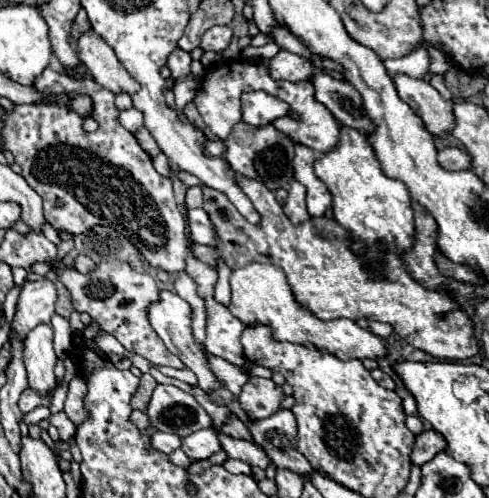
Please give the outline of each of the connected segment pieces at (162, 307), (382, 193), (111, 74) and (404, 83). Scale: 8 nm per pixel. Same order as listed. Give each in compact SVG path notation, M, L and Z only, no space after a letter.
M161 290L161 302L159 302L159 304L153 304L153 306L149 308L149 322L151 322L153 330L157 332L157 336L165 342L167 350L173 352L175 356L179 356L181 362L183 362L191 372L195 372L201 390L205 390L207 394L211 394L213 390L223 388L223 382L215 376L215 372L213 372L213 368L211 368L211 364L209 364L209 354L207 354L207 350L205 350L203 346L199 346L199 344L195 342L195 338L193 338L191 306L189 306L183 298L179 298L179 296L173 294L173 292Z
M341 124L337 146L319 156L315 162L315 174L329 186L329 192L333 194L335 220L351 232L353 240L359 240L359 244L353 244L353 250L361 254L363 248L375 244L377 240L391 242L399 254L411 248L415 228L407 186L399 180L387 178L381 172L373 148L361 132L355 132L355 128L343 128Z
M93 28L79 36L79 60L87 66L93 80L113 94L137 92L137 82L123 68L113 48L99 34L95 34Z
M409 74L393 76L395 88L403 102L407 102L415 114L425 122L433 136L445 136L453 128L453 102L443 100L441 94L423 78L413 78Z

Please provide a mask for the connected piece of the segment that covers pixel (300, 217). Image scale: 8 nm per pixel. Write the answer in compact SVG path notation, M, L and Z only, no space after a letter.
M297 180L291 182L289 198L287 198L283 210L293 224L299 224L299 222L311 218L309 212L307 212L307 206L305 206L305 192L307 192L307 188L303 188L303 184L299 184Z

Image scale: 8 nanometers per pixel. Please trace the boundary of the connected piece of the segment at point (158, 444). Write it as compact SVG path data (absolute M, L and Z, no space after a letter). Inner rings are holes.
M155 432L151 436L151 446L159 452L165 452L165 454L171 454L173 450L181 448L181 438L175 436L175 434L167 434L167 432Z

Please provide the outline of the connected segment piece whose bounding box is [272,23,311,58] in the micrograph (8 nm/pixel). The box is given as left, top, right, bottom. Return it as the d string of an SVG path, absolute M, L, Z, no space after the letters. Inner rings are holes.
M278 23L272 29L272 37L275 38L274 41L277 42L283 50L289 50L289 52L301 54L301 56L305 56L305 58L311 58L311 52L305 50L305 46L303 46L283 24Z

